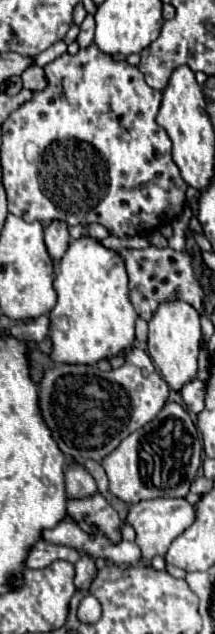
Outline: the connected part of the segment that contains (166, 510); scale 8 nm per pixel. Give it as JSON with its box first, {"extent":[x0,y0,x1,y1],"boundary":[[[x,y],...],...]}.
{"extent":[125,499,195,561],"boundary":[[[149,499],[149,501],[139,501],[131,505],[125,521],[135,529],[135,535],[137,535],[135,543],[141,547],[143,559],[149,561],[155,555],[165,557],[171,541],[179,537],[193,523],[193,517],[195,517],[195,509],[185,499]]]}

